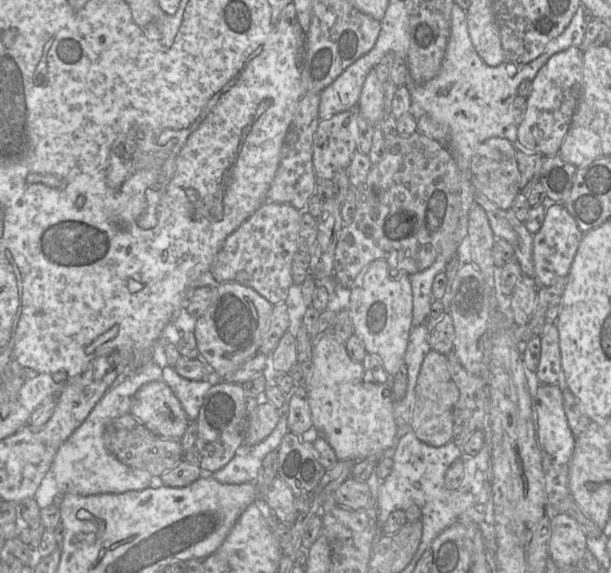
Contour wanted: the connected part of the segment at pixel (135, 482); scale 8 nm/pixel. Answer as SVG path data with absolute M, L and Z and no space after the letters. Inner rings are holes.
M151 360L138 367L136 371L132 371L123 380L119 380L96 404L85 421L60 446L50 468L60 495L121 494L144 490L152 486L156 479L160 479L145 470L131 468L121 463L105 447L104 432L114 419L130 414L132 399L141 386L151 381L163 381L162 369Z

